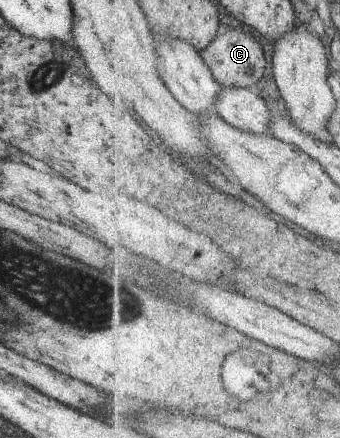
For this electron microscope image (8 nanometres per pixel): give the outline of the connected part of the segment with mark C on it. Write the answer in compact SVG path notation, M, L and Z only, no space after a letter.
M227 29L201 51L221 86L255 88L265 75L265 53L261 43L245 29Z

